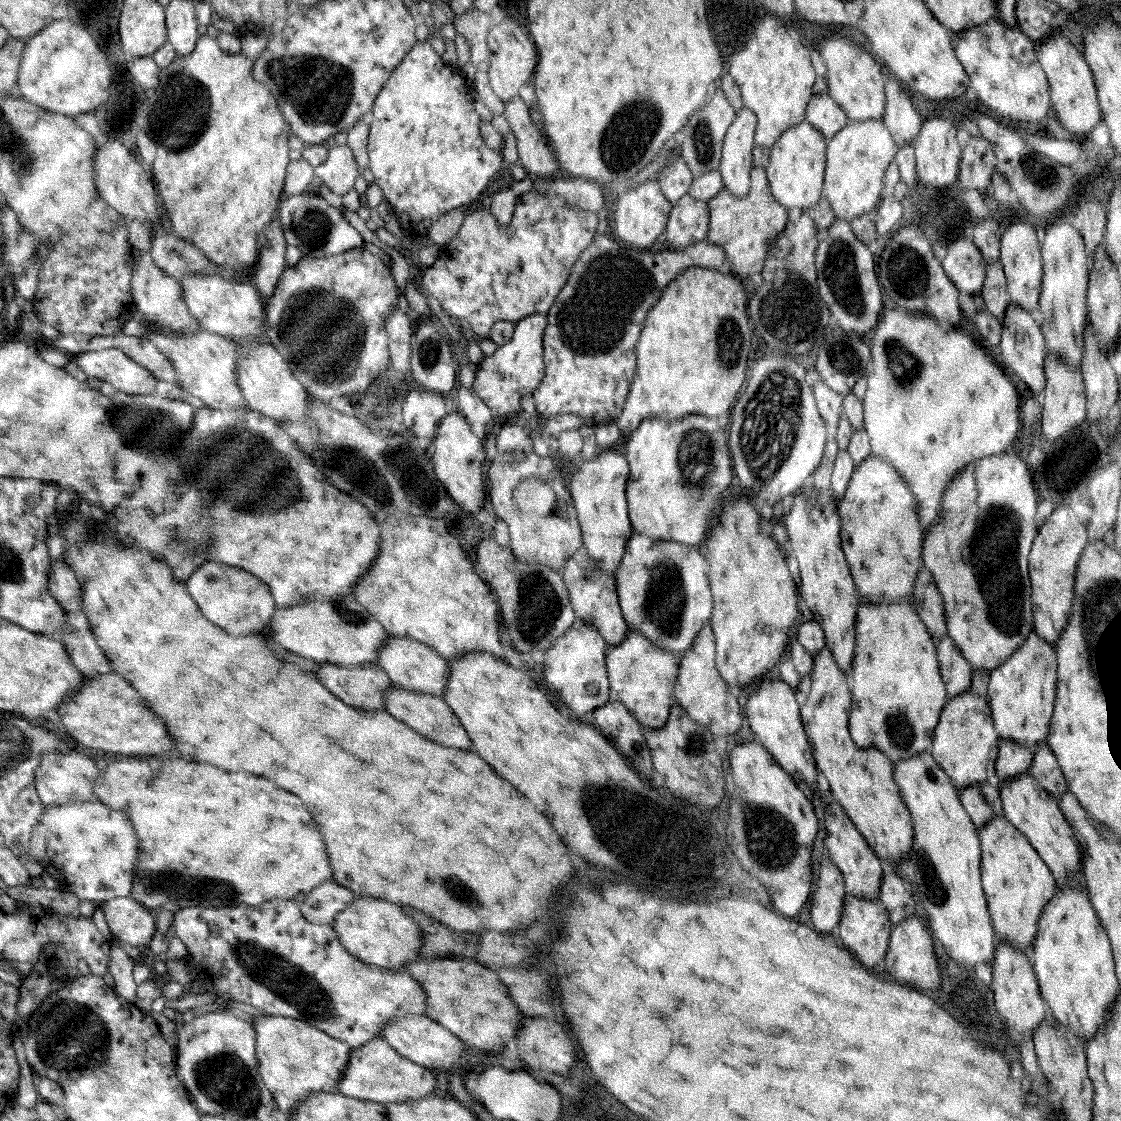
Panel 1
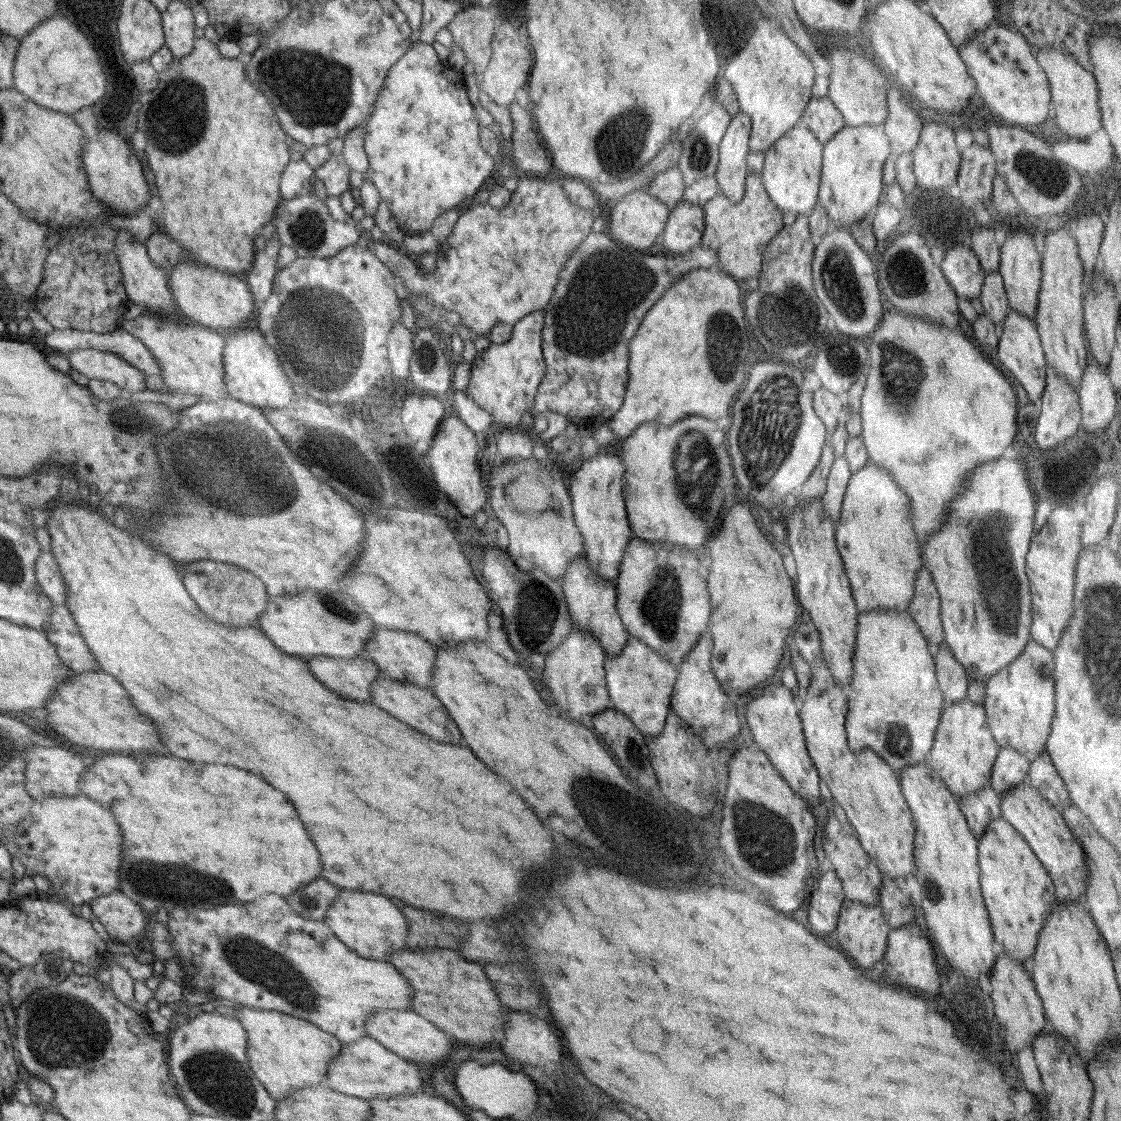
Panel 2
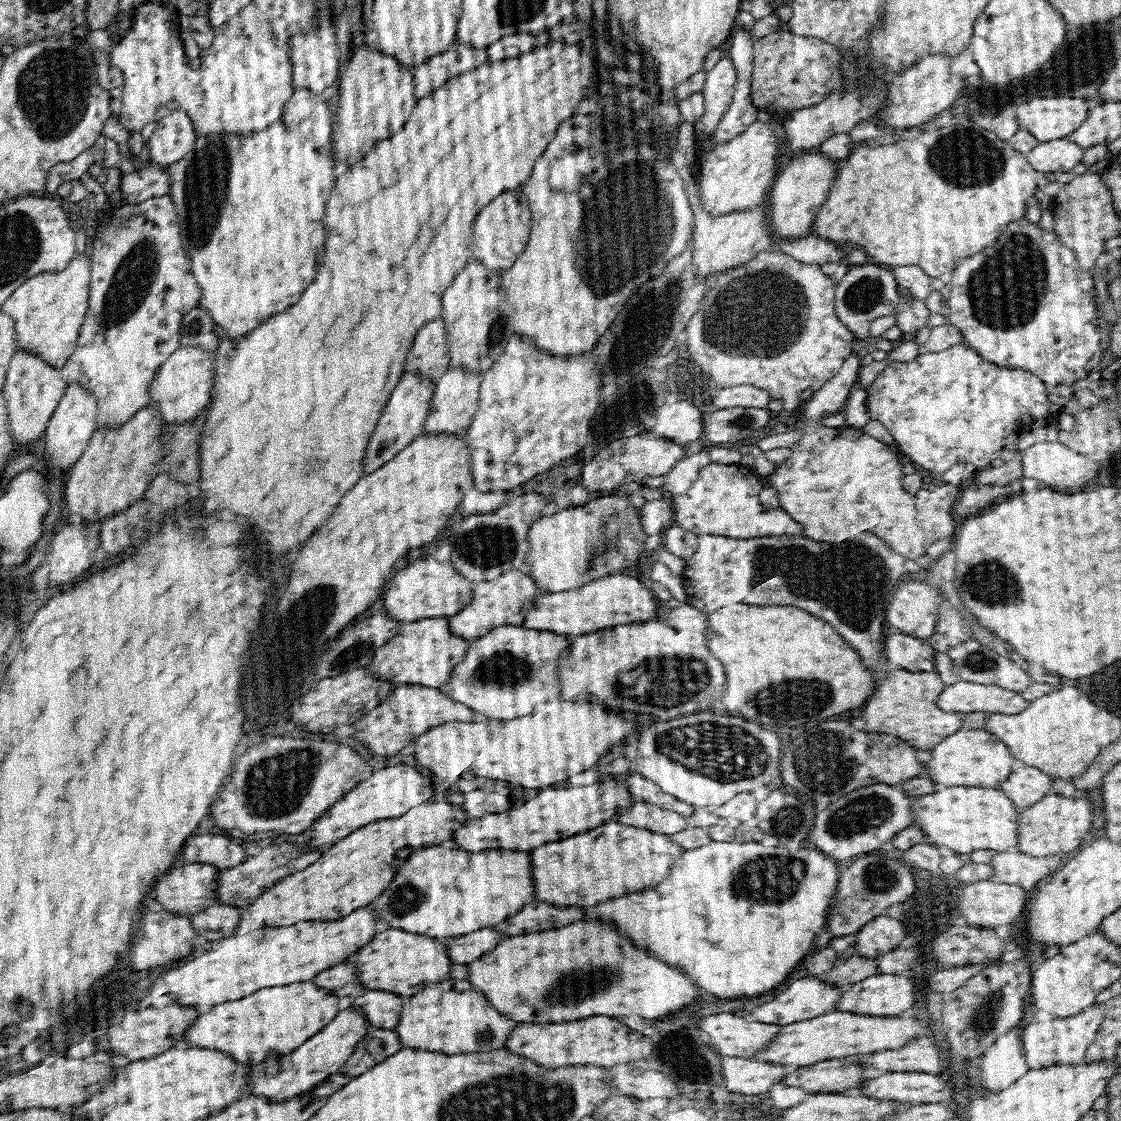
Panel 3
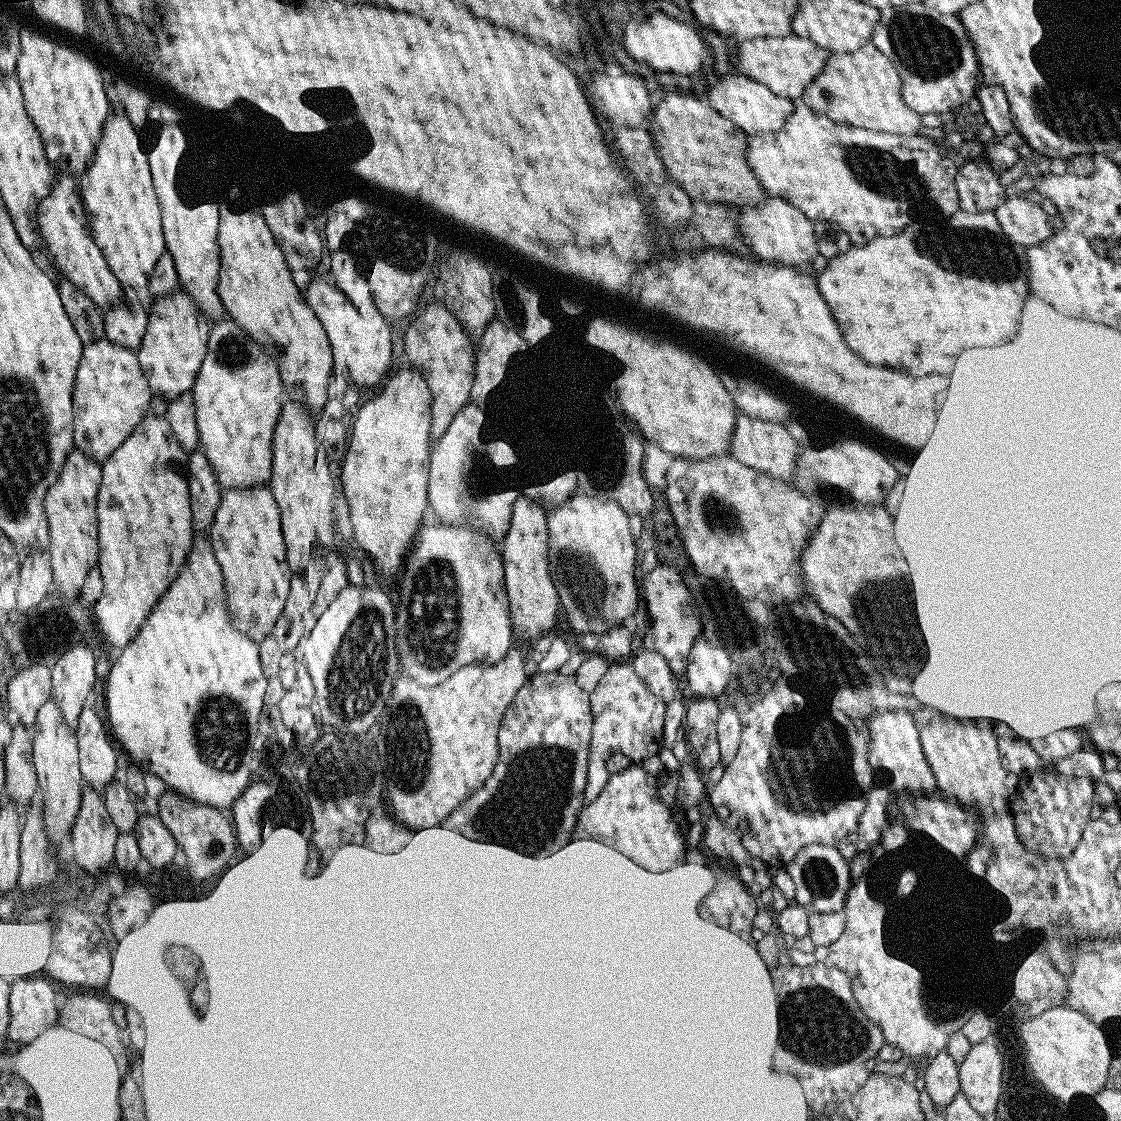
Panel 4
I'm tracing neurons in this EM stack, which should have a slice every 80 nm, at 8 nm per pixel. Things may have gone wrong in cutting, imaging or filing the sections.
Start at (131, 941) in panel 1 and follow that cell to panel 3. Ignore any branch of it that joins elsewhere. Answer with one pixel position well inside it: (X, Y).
(174, 137)

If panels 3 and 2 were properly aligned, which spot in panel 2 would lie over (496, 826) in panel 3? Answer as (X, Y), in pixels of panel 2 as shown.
(830, 653)

